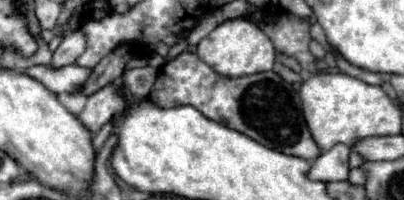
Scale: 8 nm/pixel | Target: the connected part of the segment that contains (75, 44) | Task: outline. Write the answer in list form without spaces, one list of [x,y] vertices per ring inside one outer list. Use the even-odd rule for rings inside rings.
[[[72,31],[70,35],[66,35],[62,39],[58,49],[54,51],[50,67],[58,69],[58,67],[64,67],[64,65],[76,63],[76,59],[84,53],[84,49],[86,49],[86,39],[84,39],[82,31]]]

